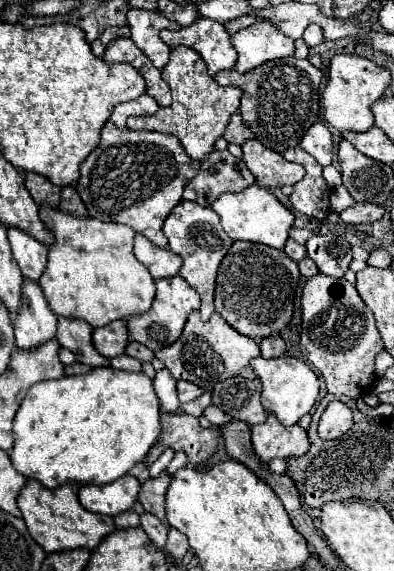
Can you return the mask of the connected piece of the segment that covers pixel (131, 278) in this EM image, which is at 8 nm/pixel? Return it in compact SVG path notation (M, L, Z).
M41 206L41 220L53 232L55 242L49 248L49 262L39 280L43 296L53 314L63 318L77 318L89 322L93 328L111 324L113 320L123 320L133 314L143 314L151 308L155 298L155 284L149 270L133 256L135 230L125 224L101 222L97 218L77 218L63 214L59 210Z

